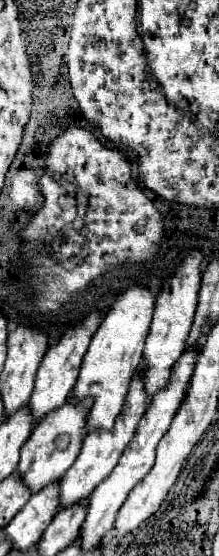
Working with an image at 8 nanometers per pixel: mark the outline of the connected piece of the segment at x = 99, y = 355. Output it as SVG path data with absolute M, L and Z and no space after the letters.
M145 286L127 288L117 298L117 302L111 306L109 314L105 316L99 330L91 338L89 350L79 370L79 378L71 390L71 394L79 402L85 398L93 398L93 406L87 412L85 434L93 430L111 430L113 428L113 422L125 404L131 380L141 364L141 352L143 352L145 336L149 332L153 306L155 306L155 298Z

